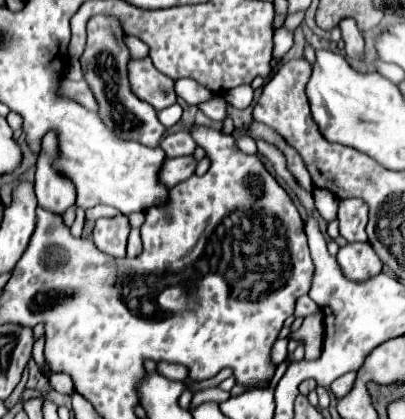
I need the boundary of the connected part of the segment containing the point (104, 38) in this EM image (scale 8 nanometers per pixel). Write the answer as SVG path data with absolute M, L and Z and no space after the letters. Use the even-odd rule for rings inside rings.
M91 16L87 22L87 46L81 56L81 66L85 72L85 80L91 86L97 102L99 102L99 114L109 130L113 130L123 140L133 140L143 146L159 146L161 136L165 134L165 126L159 122L157 112L153 106L141 102L131 90L129 90L129 78L127 78L127 62L129 52L123 44L123 30L115 18L109 16Z

